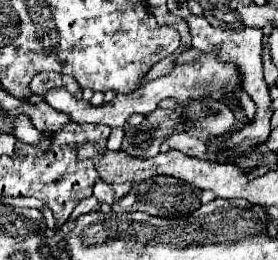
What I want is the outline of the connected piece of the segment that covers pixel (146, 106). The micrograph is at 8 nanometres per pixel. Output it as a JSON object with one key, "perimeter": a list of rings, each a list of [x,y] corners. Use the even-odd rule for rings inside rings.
{"perimeter":[[[219,47],[211,49],[211,51],[203,51],[197,59],[193,59],[191,63],[181,63],[177,65],[169,75],[165,77],[159,77],[155,81],[147,81],[141,89],[137,89],[135,93],[129,93],[129,95],[117,95],[111,103],[103,103],[99,107],[91,105],[89,101],[81,99],[77,101],[67,89],[59,87],[59,89],[49,89],[45,95],[43,95],[43,101],[53,107],[55,111],[59,113],[65,113],[73,123],[79,123],[79,125],[85,125],[85,123],[103,123],[103,125],[109,125],[109,127],[123,127],[127,123],[127,119],[133,115],[133,113],[143,113],[143,115],[149,115],[155,111],[157,103],[167,99],[167,97],[173,97],[181,103],[187,103],[189,99],[205,99],[205,97],[211,97],[211,99],[217,99],[217,101],[223,101],[225,97],[231,97],[233,91],[241,87],[241,73],[239,73],[239,67],[235,63],[223,63],[219,61]]]}

